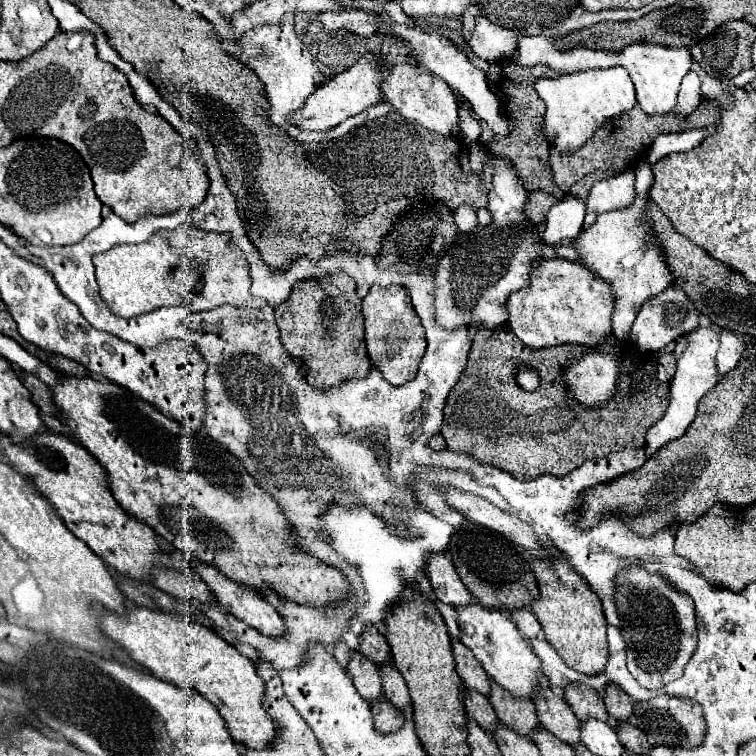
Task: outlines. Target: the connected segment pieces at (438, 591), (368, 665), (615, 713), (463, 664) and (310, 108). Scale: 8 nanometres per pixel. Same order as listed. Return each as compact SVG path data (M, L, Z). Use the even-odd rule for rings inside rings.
M436 554L430 558L428 578L430 578L432 590L440 602L454 606L454 608L470 606L476 602L476 598L472 598L472 594L462 584L452 560L448 560L444 554Z
M360 652L352 654L350 666L348 666L348 674L350 674L356 690L360 692L360 696L364 700L378 702L378 700L384 698L384 690L382 690L378 668L364 654L360 654Z
M608 686L608 690L604 690L602 698L604 698L608 714L616 722L622 724L632 716L632 700L626 694L622 694L622 690L618 686Z
M452 642L452 650L454 650L454 658L456 658L456 670L458 670L460 678L464 680L466 688L476 690L482 696L488 696L492 680L488 678L488 674L480 666L480 662L474 658L474 654L462 642Z
M372 54L360 58L352 68L348 68L346 72L334 76L332 80L324 82L318 86L316 92L312 92L312 96L308 96L304 108L292 112L288 116L288 124L300 128L300 130L318 130L318 132L324 132L324 130L330 130L334 126L338 126L340 122L344 122L346 118L350 116L356 116L358 112L378 104L382 100L382 94L380 94L380 80L384 76L384 62L374 58Z

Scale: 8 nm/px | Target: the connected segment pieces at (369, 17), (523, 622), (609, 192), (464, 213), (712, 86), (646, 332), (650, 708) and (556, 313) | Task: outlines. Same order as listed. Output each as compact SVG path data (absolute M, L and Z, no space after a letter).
M346 8L342 12L322 12L318 16L318 20L322 22L324 30L328 32L350 32L356 36L366 36L370 38L376 30L378 30L378 20L374 14L364 12L364 10L354 10L354 8Z
M524 608L524 610L516 610L512 612L510 620L516 624L516 628L526 636L526 638L538 638L540 636L540 624L534 616L534 612L530 608Z
M628 170L624 174L594 182L586 200L588 206L586 210L602 214L608 210L630 206L632 200L634 200L634 172Z
M462 204L456 210L456 226L458 226L460 232L472 232L478 226L476 206L474 204Z
M710 76L702 82L702 94L704 94L704 96L718 96L718 94L722 96L722 90L720 90L720 88L722 88L720 82L714 80L714 78L710 78Z
M668 286L664 292L652 296L648 302L644 302L642 310L638 312L632 328L630 328L630 344L636 346L640 352L658 352L668 342L676 340L678 336L684 336L698 328L698 310L690 302L690 298L676 286Z
M656 696L648 702L640 702L634 706L634 716L628 722L640 728L652 746L666 746L666 738L674 748L692 748L704 742L704 716L700 704L690 698Z
M540 258L532 264L530 286L512 292L506 300L510 314L508 328L524 342L524 346L540 350L558 344L594 346L606 336L612 336L610 320L614 312L614 298L610 286L596 278L580 262L562 258Z

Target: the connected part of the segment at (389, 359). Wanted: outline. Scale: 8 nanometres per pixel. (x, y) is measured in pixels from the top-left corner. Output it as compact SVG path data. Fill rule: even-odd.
M392 284L386 290L380 286L372 286L368 296L362 300L362 314L364 314L366 352L374 368L380 370L384 380L390 382L392 386L402 386L410 382L416 376L418 364L424 356L426 336L420 318L410 304L408 290L398 284Z

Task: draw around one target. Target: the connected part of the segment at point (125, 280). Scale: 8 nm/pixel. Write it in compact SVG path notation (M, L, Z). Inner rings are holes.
M182 224L176 230L160 230L144 244L118 244L108 252L94 256L96 280L100 294L116 316L132 318L138 314L152 312L164 306L192 306L192 312L212 310L222 304L242 306L242 308L262 308L266 302L250 294L250 274L244 254L230 244L228 234L204 232L196 226Z

